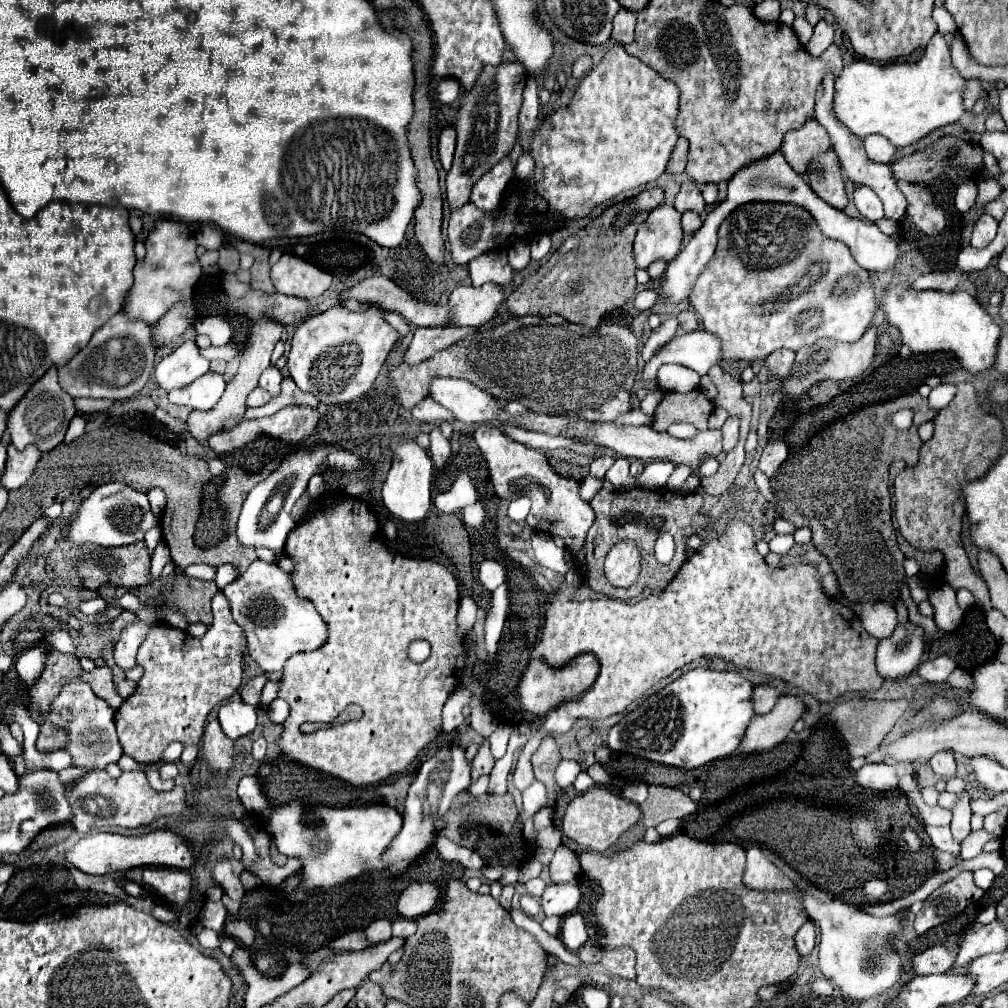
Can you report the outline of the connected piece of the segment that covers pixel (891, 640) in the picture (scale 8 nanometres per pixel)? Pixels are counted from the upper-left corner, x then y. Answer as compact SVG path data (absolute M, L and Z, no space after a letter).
M911 620L899 622L893 636L879 640L877 672L883 680L901 680L911 674L925 652L925 630Z

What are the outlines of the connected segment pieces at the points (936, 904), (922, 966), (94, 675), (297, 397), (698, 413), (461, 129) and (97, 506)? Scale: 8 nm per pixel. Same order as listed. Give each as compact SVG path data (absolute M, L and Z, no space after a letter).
M963 870L953 880L947 880L943 886L937 888L933 896L925 900L925 908L915 916L915 930L917 934L925 934L927 930L951 920L965 908L967 904L979 900L983 890L975 886L973 872Z
M941 944L939 946L931 946L923 954L913 958L913 970L917 974L949 972L955 958L957 958L957 952L949 952L949 948L941 948Z
M95 668L95 672L85 672L85 676L81 676L81 680L85 680L93 688L93 694L97 698L105 700L113 710L117 710L121 706L123 698L117 694L117 690L113 686L111 668Z
M285 376L283 382L281 382L281 392L279 392L279 396L275 396L275 398L273 398L267 406L263 406L263 408L247 408L247 412L245 412L239 420L234 421L231 419L227 421L225 429L229 431L234 424L243 422L243 420L273 415L277 410L281 410L283 406L289 406L289 404L299 404L299 406L317 408L319 400L317 400L317 396L313 396L313 394L309 394L309 392L301 392L301 390L297 388L297 384L293 384L293 380L291 380L289 376Z
M697 388L689 394L665 392L653 416L653 430L667 432L675 422L689 422L695 428L707 430L707 418L713 412L713 402Z
M509 62L509 64L499 64L499 66L489 66L481 72L477 84L473 86L473 92L465 92L463 104L455 122L457 128L457 150L455 150L455 160L451 170L447 172L447 200L449 208L457 210L469 202L471 188L473 184L491 170L505 154L511 152L515 144L515 122L517 116L495 116L495 108L519 108L521 98L501 98L501 92L505 94L521 94L525 88L527 76L521 64Z
M105 484L101 488L95 488L91 496L83 502L83 506L73 514L67 536L73 544L99 544L105 548L115 546L129 546L135 542L141 542L145 532L155 528L159 524L159 518L151 512L149 498L143 492L137 492L125 484Z

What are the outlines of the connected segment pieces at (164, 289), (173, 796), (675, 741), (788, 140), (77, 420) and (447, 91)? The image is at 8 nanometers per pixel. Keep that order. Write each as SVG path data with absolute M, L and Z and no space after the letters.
M157 220L155 230L145 240L147 256L135 264L135 284L123 300L121 312L131 320L155 324L177 300L189 296L201 278L201 264L195 256L197 242L183 222Z
M103 770L91 772L79 782L73 782L65 788L65 796L69 796L69 804L73 804L73 820L71 826L77 832L91 832L99 828L109 826L121 826L121 828L137 828L151 824L155 818L171 816L171 814L187 814L187 802L185 802L185 790L181 786L175 786L169 792L155 792L143 770L131 770L123 772L119 778L111 778Z
M695 668L649 696L615 724L609 730L607 746L667 766L699 768L733 754L753 716L753 684L739 670Z
M809 118L799 130L789 130L785 134L779 152L785 156L787 164L801 174L807 170L809 160L827 148L831 148L829 134L815 118Z
M73 416L73 420L71 420L71 424L69 424L69 428L67 428L67 434L65 434L65 442L73 442L75 438L79 438L83 432L85 432L85 418L83 416Z
M441 80L437 86L437 96L443 104L453 104L461 96L461 84L457 80Z

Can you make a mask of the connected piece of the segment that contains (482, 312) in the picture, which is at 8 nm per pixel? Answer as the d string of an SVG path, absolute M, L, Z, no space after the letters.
M483 284L479 288L473 286L459 286L449 296L449 320L445 326L481 326L495 318L499 304L503 302L503 292L497 284Z

